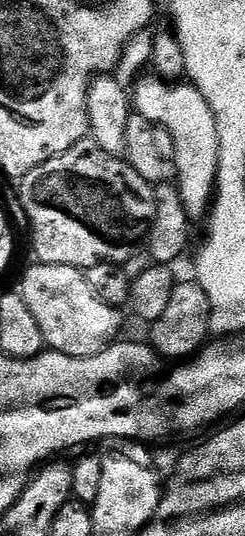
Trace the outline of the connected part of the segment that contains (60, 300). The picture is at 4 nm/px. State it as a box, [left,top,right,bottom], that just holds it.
[20,262,123,360]

